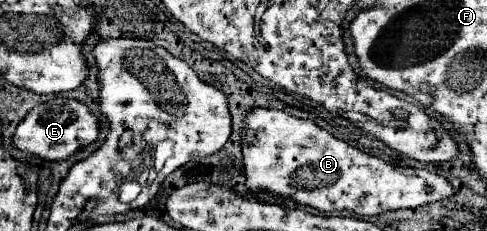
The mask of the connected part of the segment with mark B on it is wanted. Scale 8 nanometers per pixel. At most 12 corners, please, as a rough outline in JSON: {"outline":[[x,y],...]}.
{"outline":[[253,109],[249,191],[317,211],[415,209],[457,193],[313,121]]}

